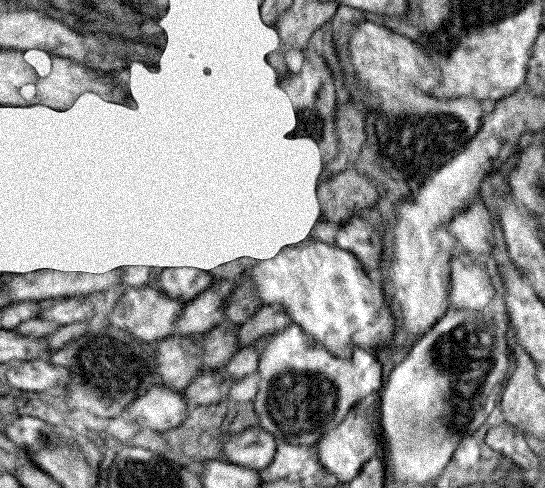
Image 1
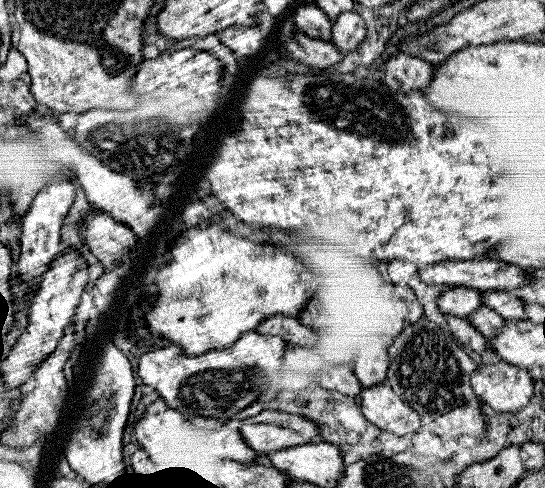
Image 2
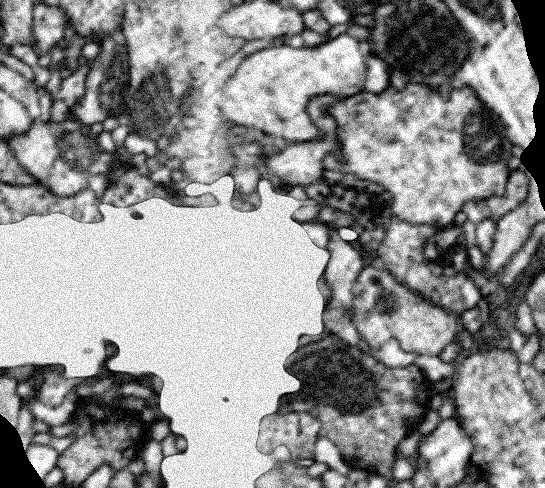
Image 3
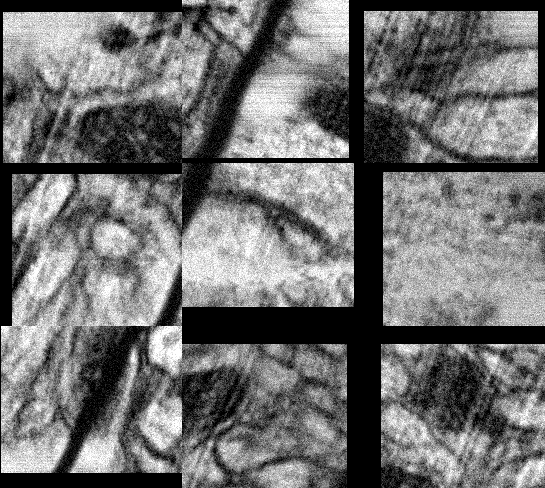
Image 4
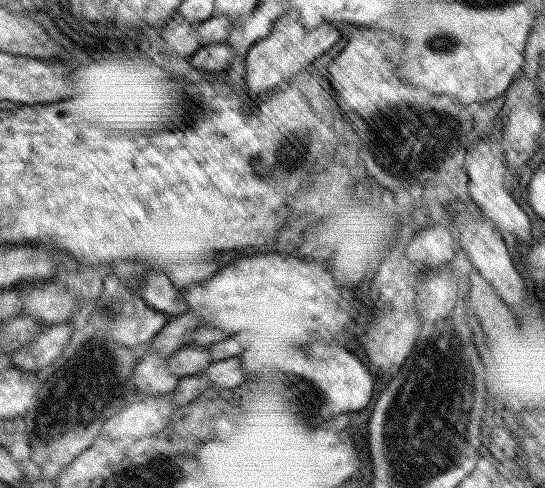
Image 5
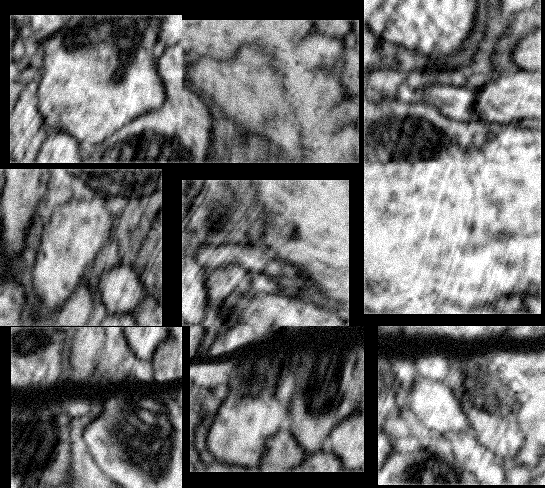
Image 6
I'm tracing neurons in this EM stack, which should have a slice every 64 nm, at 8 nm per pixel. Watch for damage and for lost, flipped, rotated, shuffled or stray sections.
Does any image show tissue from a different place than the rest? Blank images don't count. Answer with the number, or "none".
3

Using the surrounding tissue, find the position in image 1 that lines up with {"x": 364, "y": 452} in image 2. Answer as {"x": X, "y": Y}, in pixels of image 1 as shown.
{"x": 178, "y": 460}

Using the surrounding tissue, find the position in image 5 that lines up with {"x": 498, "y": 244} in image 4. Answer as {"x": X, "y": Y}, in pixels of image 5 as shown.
{"x": 23, "y": 173}

